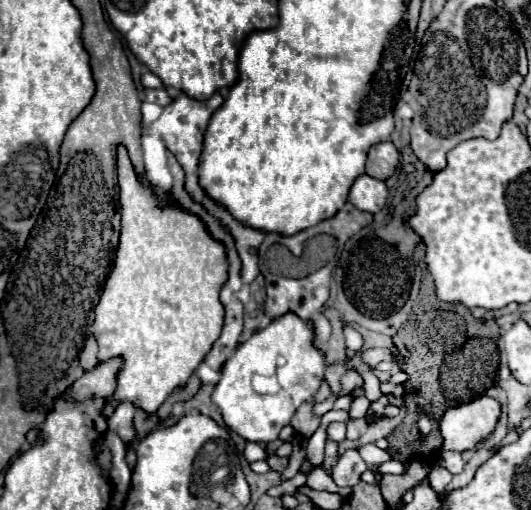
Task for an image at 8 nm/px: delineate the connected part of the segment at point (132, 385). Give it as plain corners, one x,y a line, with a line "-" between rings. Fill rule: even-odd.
118,147
118,185
122,205
122,233
116,251
114,269
104,285
100,303
94,309
92,333
98,341
98,363
120,357
122,367
116,377
116,389
106,399
102,415
108,419
114,409
128,401
146,413
156,413
164,399
178,387
184,387
190,375
218,339
224,321
220,289
228,279
224,245
210,237
198,217
184,213
180,207
162,207
156,195
136,177
124,147

